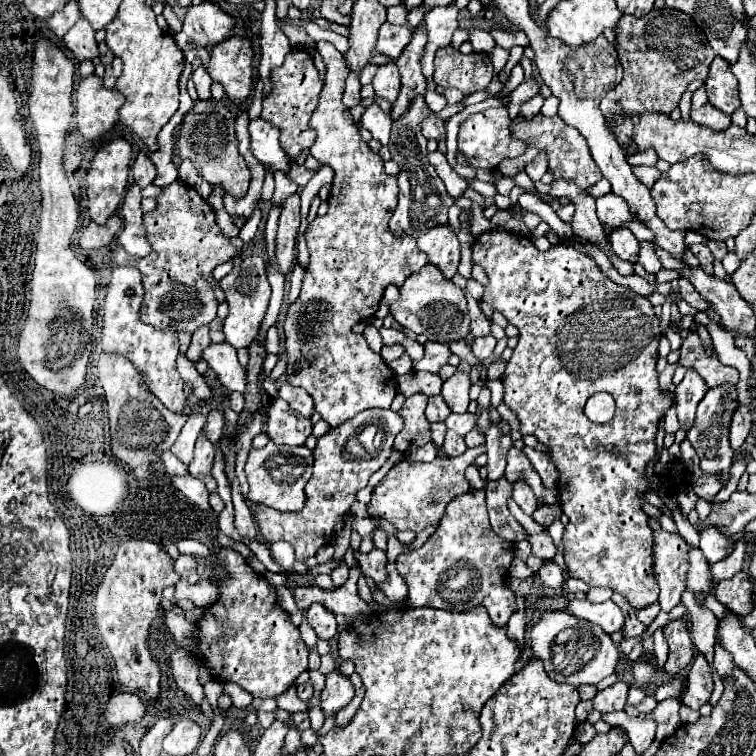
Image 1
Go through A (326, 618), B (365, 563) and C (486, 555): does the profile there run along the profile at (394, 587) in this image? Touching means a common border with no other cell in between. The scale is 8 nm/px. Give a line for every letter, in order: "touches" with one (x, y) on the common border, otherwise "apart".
A: apart
B: touches (386, 573)
C: touches (403, 581)

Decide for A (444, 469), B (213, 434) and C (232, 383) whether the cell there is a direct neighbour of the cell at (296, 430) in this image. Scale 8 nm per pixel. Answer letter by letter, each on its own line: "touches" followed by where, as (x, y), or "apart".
A: apart
B: apart
C: apart

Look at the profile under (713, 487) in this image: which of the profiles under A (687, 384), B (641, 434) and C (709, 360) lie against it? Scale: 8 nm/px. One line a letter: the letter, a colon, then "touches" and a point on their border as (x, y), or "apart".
A: touches (697, 407)
B: apart
C: touches (723, 383)

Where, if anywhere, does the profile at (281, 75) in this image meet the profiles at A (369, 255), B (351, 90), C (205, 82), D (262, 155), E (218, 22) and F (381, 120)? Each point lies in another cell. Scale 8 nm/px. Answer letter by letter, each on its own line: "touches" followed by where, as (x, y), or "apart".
A: touches (312, 114)
B: apart
C: apart
D: touches (279, 136)
E: apart
F: apart

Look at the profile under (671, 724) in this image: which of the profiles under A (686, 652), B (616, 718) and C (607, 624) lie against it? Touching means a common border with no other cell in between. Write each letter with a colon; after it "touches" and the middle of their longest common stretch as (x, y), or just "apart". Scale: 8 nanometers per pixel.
A: apart
B: touches (655, 722)
C: apart

